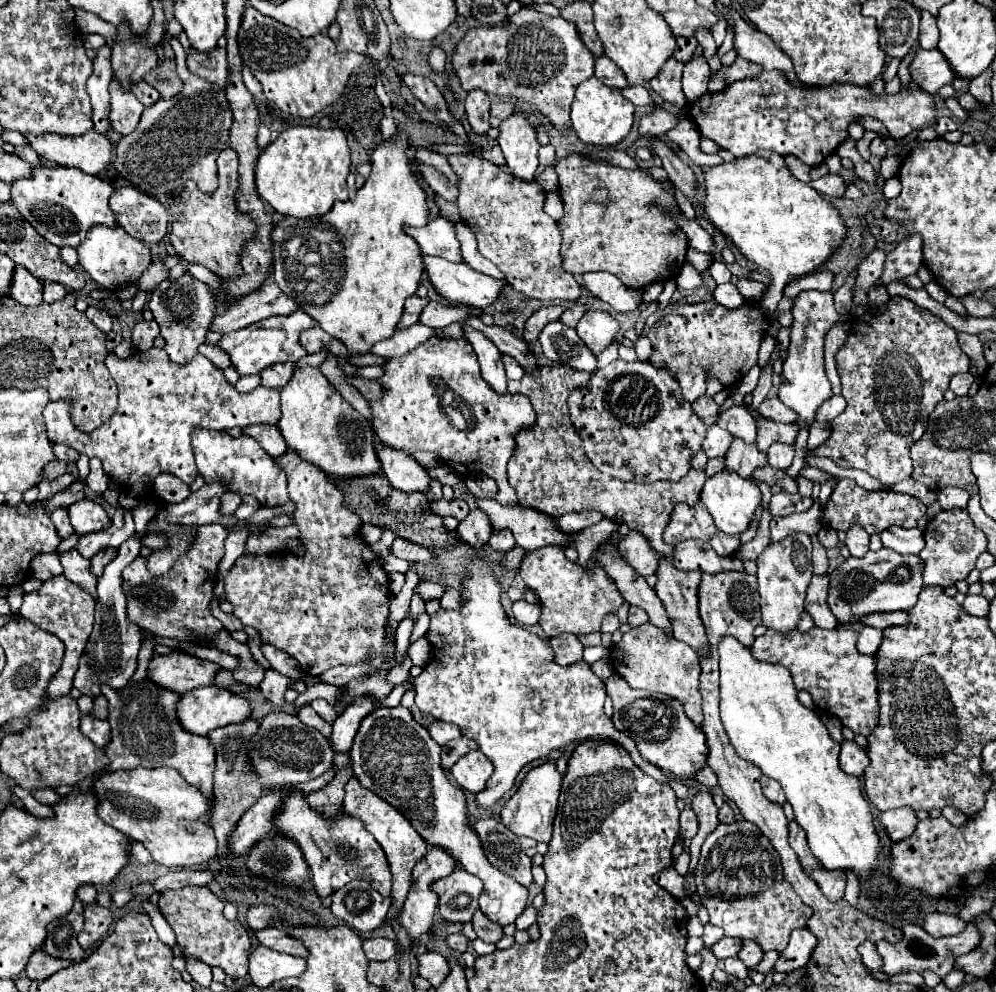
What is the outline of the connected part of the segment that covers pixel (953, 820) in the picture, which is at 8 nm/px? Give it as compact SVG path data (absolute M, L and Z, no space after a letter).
M944 808L942 816L956 828L964 828L968 824L968 818L960 810L954 810L954 808Z

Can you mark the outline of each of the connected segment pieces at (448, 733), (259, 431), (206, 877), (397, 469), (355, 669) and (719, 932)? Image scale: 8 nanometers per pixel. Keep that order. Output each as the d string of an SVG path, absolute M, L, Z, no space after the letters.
M432 722L430 726L426 726L428 728L428 732L430 732L430 736L440 744L440 746L444 746L444 744L448 744L450 740L454 740L454 738L460 738L462 734L460 734L460 728L456 728L456 724L448 724L448 722Z
M260 424L260 426L252 426L252 428L244 428L244 434L254 436L254 438L260 442L260 446L262 446L272 458L280 458L280 456L284 456L286 450L288 450L288 446L284 444L284 438L280 436L280 430L278 430L278 428Z
M180 870L180 872L170 872L162 878L158 878L154 882L156 890L162 888L182 888L186 884L210 884L212 874L210 872L188 872L188 870Z
M376 444L376 454L382 460L382 470L392 488L400 492L422 492L430 496L430 484L434 478L428 476L426 468L418 464L416 458L408 456L406 452L392 452L392 448L380 448L380 444Z
M364 664L360 666L340 666L340 668L332 668L326 670L324 674L320 674L318 678L326 684L334 684L334 686L344 686L348 684L348 680L360 676L360 672L364 672Z
M706 924L704 926L704 936L702 936L704 948L712 948L722 936L724 936L724 930L722 928L716 928L714 924Z

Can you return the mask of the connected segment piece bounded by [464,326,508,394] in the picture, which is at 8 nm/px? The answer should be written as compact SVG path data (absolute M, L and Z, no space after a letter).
M466 328L466 340L474 346L476 354L478 354L478 362L482 368L482 378L492 386L492 390L496 394L506 394L506 372L504 372L504 364L500 360L500 352L496 350L496 346L480 332Z

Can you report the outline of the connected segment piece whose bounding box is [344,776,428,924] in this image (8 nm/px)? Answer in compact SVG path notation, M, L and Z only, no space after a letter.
M352 776L352 780L348 780L348 784L344 786L346 790L346 798L344 798L344 814L346 816L352 816L352 818L358 818L364 828L376 838L376 842L382 846L386 858L388 858L388 864L390 864L390 870L392 870L392 906L388 910L388 916L386 916L386 924L392 924L392 920L398 916L398 912L402 910L404 906L404 900L410 892L410 886L412 886L412 870L418 862L424 860L426 856L426 850L428 850L428 844L424 844L424 840L420 838L420 834L412 828L412 824L408 824L408 820L396 812L396 808L392 808L388 802L380 800L374 796L374 792L368 792L364 786L360 786L360 782Z

